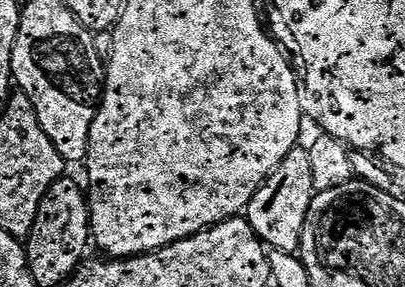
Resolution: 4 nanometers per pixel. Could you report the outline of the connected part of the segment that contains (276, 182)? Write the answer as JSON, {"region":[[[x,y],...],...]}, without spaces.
{"region":[[[296,149],[275,169],[248,208],[249,225],[267,248],[283,255],[292,255],[299,250],[297,247],[301,245],[302,234],[306,231],[306,218],[314,203],[314,191],[314,160],[307,152],[305,155],[302,149]]]}

